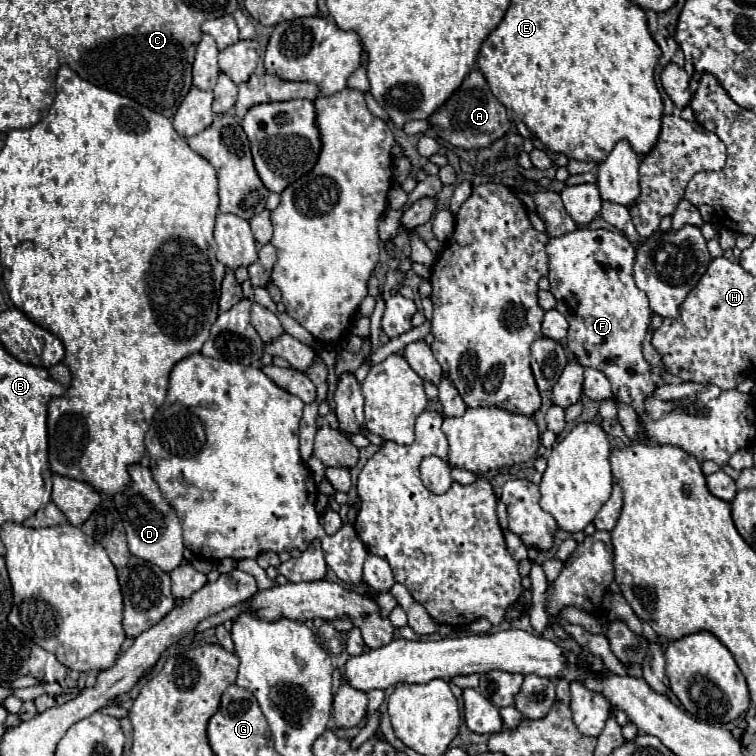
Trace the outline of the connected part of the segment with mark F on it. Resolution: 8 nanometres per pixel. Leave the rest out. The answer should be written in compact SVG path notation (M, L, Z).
M576 229L572 233L566 233L562 237L554 237L546 245L548 253L548 281L550 281L550 293L556 297L556 309L568 319L568 337L566 345L568 349L580 357L580 363L584 367L600 369L612 383L612 393L616 401L630 403L638 413L644 409L644 399L654 393L656 383L650 377L650 365L646 363L642 355L642 341L648 331L648 299L644 293L636 287L632 277L632 265L634 265L634 247L632 243L616 233L606 229Z

